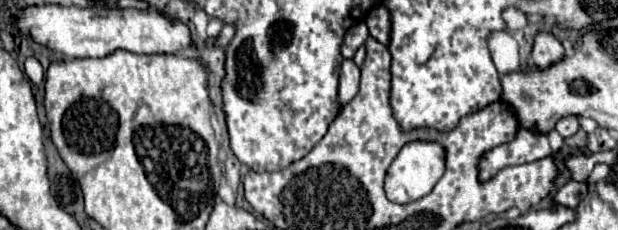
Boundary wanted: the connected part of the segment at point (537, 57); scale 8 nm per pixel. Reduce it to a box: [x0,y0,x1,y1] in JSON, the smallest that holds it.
[532,34,564,70]

